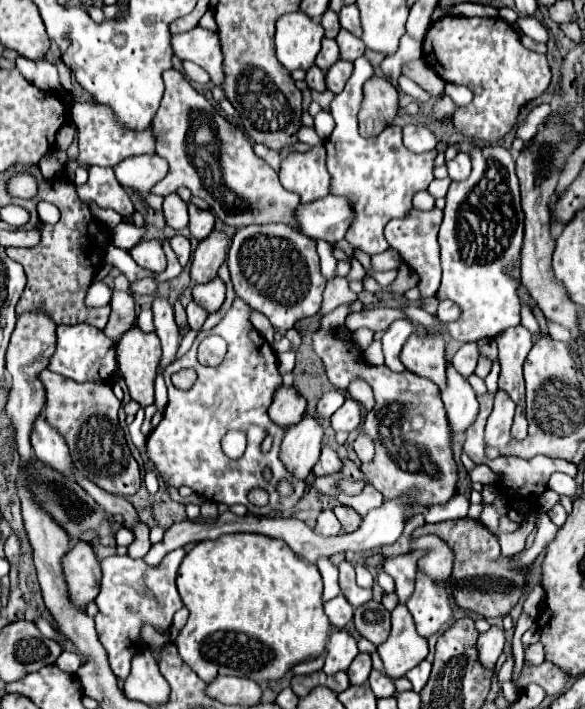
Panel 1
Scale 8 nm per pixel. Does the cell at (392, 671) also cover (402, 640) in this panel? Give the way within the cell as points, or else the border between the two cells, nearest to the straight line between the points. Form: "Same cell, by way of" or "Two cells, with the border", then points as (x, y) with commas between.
Same cell, by way of (394, 644)

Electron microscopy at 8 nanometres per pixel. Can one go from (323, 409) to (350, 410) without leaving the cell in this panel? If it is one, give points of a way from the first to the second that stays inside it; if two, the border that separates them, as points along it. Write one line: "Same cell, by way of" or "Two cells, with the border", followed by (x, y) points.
Two cells, with the border (329, 418), (344, 404), (346, 394)

